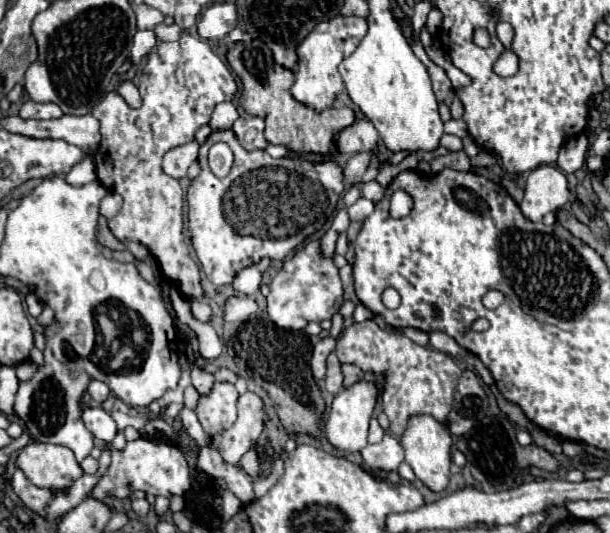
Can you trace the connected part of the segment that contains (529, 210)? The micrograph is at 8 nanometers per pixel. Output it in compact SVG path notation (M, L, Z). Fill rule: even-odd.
M543 164L531 170L525 184L525 198L519 208L529 220L541 222L547 212L557 212L573 200L575 194L569 190L563 170L555 164Z

